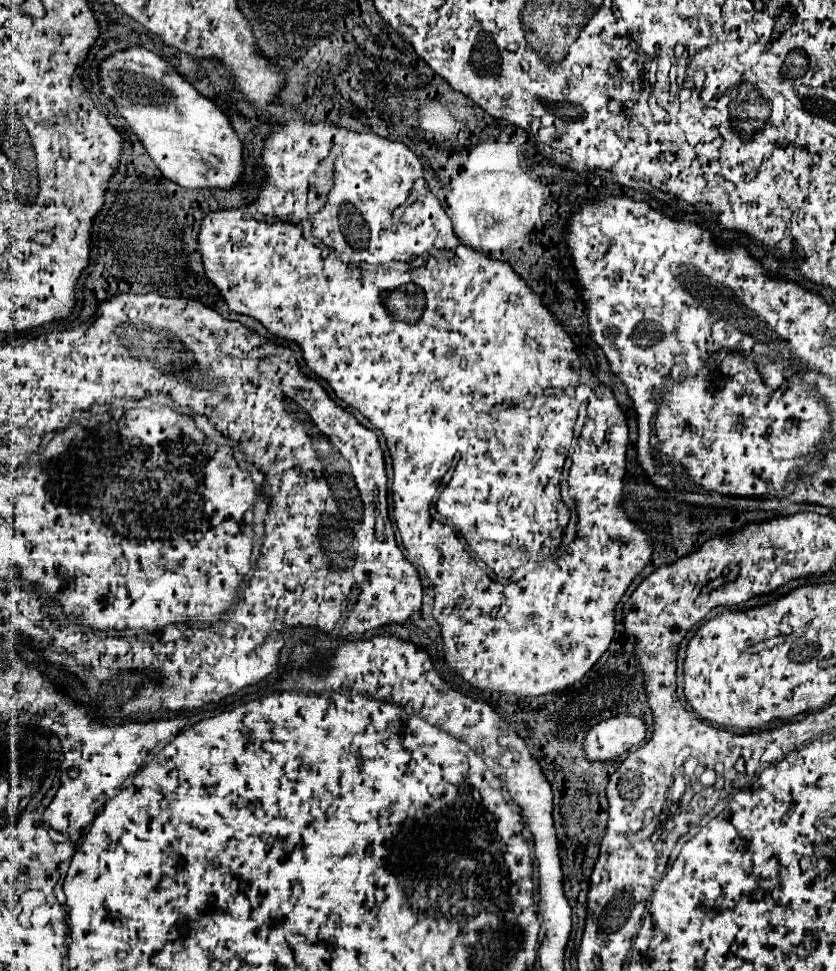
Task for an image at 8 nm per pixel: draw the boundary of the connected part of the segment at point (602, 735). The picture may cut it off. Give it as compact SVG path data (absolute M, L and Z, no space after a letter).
M618 715L590 729L584 751L592 761L616 759L624 751L638 747L646 737L646 723L634 715Z

